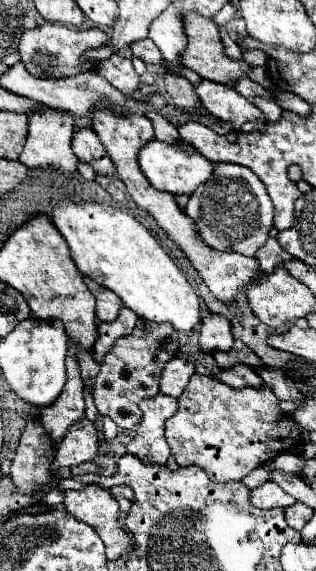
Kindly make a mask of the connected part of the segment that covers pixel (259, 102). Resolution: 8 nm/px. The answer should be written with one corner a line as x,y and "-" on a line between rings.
254,99
252,103
264,113
264,117
268,117
268,121
276,121
276,119
280,119
280,115
282,115
282,109
276,107
276,103
272,103
272,101
268,101
268,99

